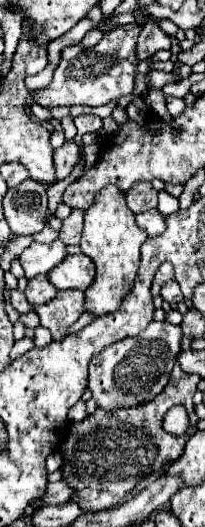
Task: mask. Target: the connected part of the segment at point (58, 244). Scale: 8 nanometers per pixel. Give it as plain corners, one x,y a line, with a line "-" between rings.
56,239
52,243
32,243
28,249
22,251
18,259
26,271
26,279
32,279
54,269
58,263
64,261
66,255
66,245
60,239

